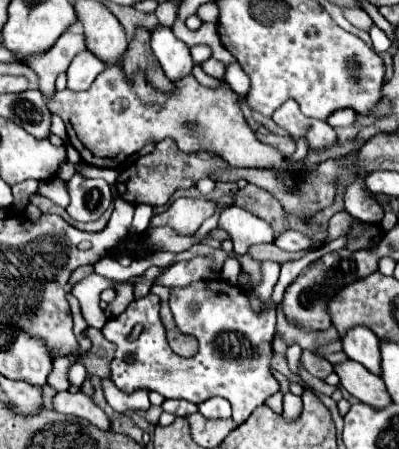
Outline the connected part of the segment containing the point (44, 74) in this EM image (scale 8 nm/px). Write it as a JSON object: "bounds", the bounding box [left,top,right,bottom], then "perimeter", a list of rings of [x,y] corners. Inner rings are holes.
{"bounds":[25,32,87,97],"perimeter":[[[65,32],[49,50],[27,56],[25,64],[39,74],[40,90],[46,97],[53,96],[58,75],[66,72],[73,58],[83,50],[87,50],[85,36]]]}

